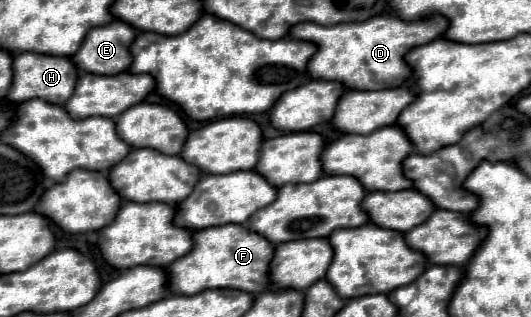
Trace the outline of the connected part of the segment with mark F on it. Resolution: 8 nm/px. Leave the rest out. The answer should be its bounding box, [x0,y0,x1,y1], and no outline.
[166,225,274,295]

